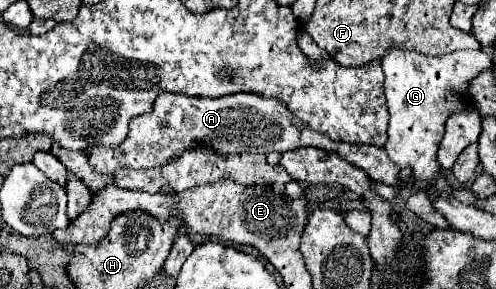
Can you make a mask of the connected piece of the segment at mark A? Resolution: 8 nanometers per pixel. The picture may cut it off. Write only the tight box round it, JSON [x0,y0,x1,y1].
[91,92,405,188]

